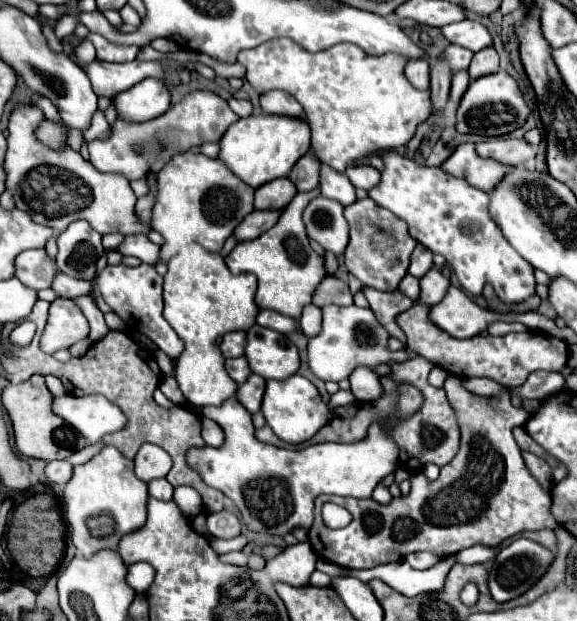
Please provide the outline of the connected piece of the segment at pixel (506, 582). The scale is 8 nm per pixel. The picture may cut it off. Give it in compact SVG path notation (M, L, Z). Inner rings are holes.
M526 538L514 540L510 546L502 548L500 554L494 558L494 566L488 576L488 588L490 588L492 598L496 602L508 602L516 596L524 594L546 572L552 558L554 558L554 554L550 550L542 548L540 544L536 544L532 540L526 540Z

